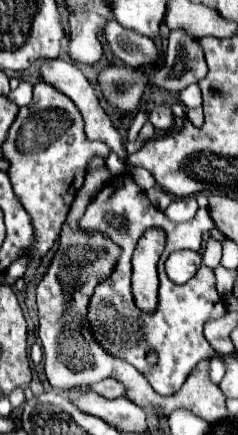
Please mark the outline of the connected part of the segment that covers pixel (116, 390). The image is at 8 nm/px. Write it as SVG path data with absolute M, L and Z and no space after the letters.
M106 378L106 380L102 380L100 384L90 386L90 390L96 390L96 394L100 394L100 396L104 396L104 398L108 398L108 400L126 396L124 386L120 386L120 382L116 382L114 378Z

